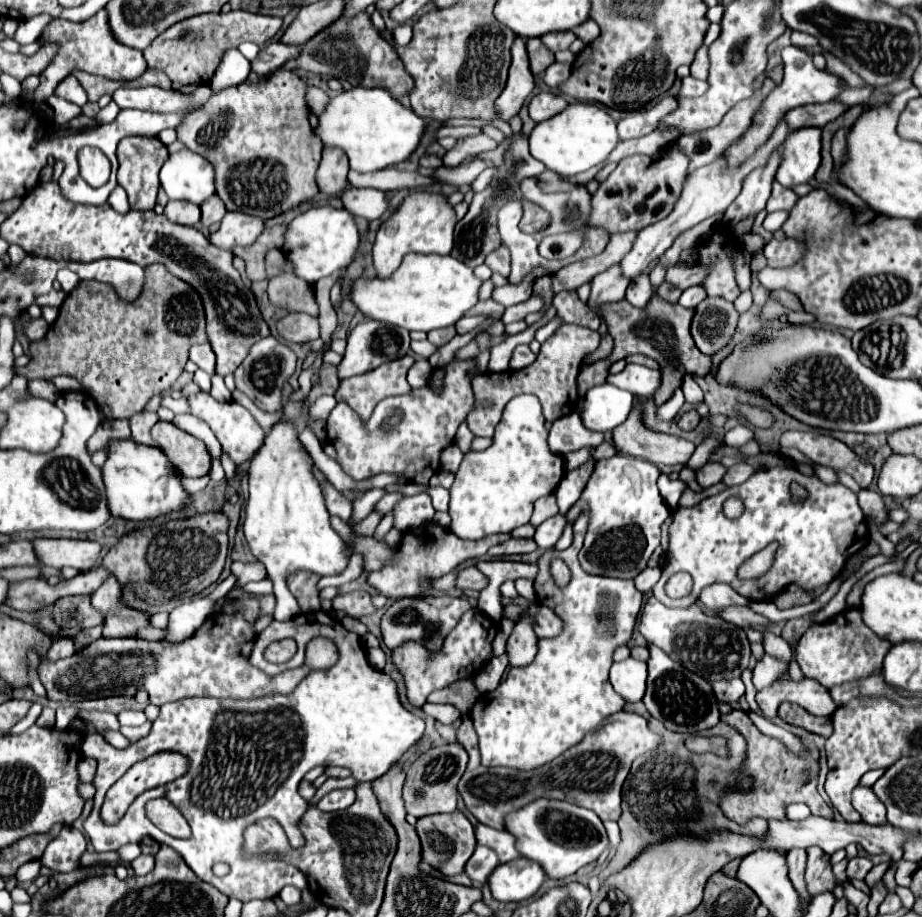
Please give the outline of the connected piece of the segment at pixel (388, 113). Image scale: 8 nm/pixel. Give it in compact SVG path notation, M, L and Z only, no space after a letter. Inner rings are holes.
M350 89L334 95L320 115L316 135L324 145L334 145L346 151L350 169L358 173L372 173L406 161L420 145L426 131L426 121L402 105L386 89Z

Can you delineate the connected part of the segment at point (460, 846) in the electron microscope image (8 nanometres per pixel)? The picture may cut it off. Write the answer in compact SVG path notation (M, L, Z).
M454 811L454 813L448 813L448 815L422 817L416 823L416 831L418 831L420 843L422 843L422 863L432 865L434 869L438 869L446 877L464 873L464 865L466 865L466 861L472 857L472 853L476 849L474 827L466 819L464 813Z

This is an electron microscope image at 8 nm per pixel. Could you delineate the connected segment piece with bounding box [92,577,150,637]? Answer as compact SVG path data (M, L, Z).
M116 577L92 593L92 607L104 613L102 637L136 637L140 629L150 627L150 615L124 605L122 585Z

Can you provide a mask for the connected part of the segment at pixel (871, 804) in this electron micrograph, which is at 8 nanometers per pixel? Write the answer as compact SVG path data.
M854 787L852 791L852 805L862 815L862 821L866 823L884 823L886 821L886 807L876 799L874 791L870 787Z

